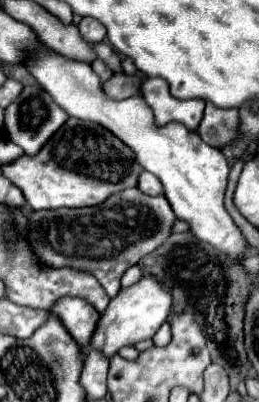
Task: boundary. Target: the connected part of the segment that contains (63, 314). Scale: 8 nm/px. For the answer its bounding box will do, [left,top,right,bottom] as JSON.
[50,296,100,346]

